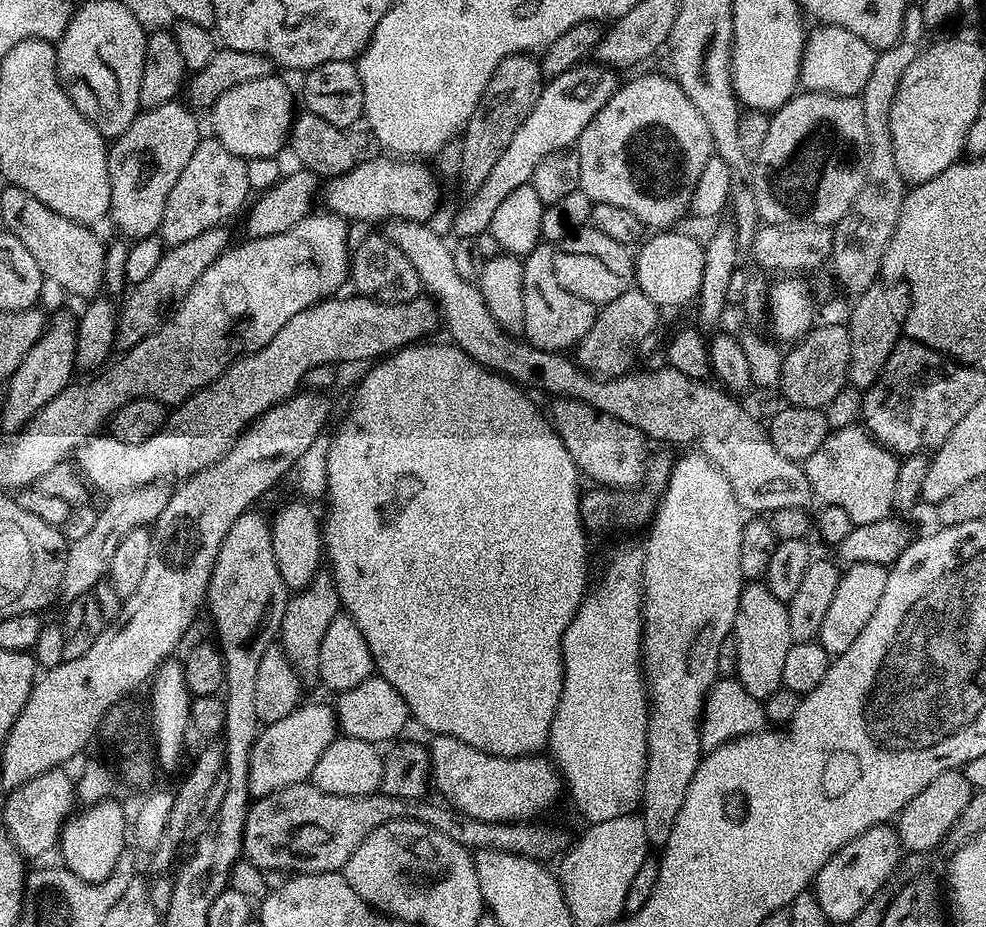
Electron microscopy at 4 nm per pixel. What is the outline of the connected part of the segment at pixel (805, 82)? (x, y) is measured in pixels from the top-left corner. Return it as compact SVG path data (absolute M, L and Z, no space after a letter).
M820 24L807 33L804 41L804 53L800 63L801 89L810 92L829 92L835 96L859 96L866 86L866 78L870 78L870 70L874 70L877 49L872 48L858 34L850 34L850 30L842 30L842 26Z

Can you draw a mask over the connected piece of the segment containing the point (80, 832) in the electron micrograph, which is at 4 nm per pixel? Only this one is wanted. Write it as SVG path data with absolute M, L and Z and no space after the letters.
M109 798L81 807L64 821L64 829L60 832L58 853L60 852L64 859L61 860L63 867L67 868L75 879L77 876L78 879L85 880L85 885L95 886L102 883L114 870L119 854L126 847L123 836L125 829L123 806L119 799Z

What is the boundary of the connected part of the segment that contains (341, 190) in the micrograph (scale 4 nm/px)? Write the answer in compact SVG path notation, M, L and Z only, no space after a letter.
M383 154L377 160L361 159L349 172L331 177L322 192L322 204L333 216L355 220L419 220L431 221L440 204L441 181L427 163L416 158L393 158Z

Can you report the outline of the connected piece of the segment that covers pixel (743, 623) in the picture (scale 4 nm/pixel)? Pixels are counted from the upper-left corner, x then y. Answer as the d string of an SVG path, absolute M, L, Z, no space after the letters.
M747 583L740 592L732 638L736 641L736 678L752 697L767 699L782 686L783 663L794 642L787 603L775 599L764 583Z

